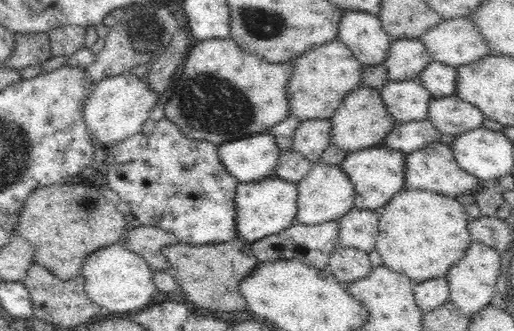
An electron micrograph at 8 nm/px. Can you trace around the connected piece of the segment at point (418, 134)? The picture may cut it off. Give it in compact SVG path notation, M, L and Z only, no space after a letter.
M427 119L407 121L395 124L383 138L381 145L409 154L421 149L427 143L439 141L438 137L441 134L443 133L437 131Z

